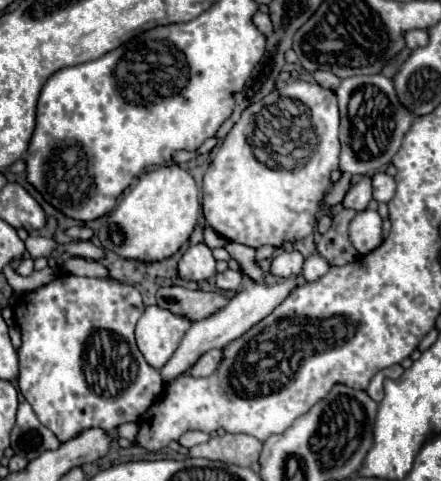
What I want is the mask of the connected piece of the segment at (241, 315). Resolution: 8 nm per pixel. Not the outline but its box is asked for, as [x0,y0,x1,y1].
[160,258,300,383]

